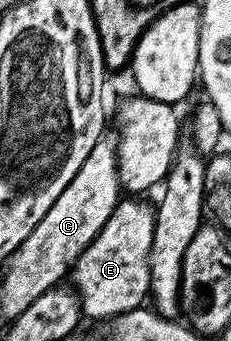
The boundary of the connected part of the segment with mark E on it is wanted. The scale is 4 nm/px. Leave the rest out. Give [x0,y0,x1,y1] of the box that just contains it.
[72,196,155,320]

